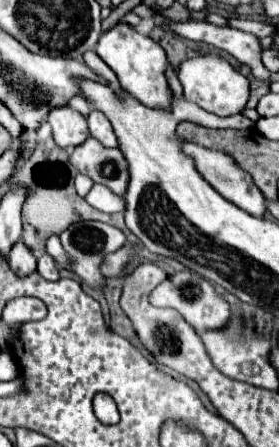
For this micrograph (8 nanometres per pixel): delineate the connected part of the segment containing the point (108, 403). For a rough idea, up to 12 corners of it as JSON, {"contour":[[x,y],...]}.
{"contour":[[97,393],[93,399],[95,415],[105,425],[119,421],[115,401]]}

